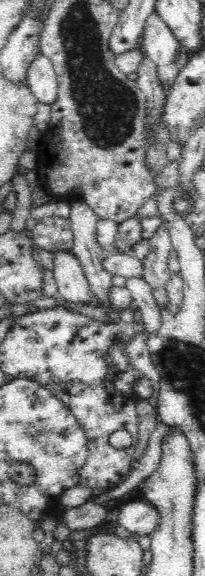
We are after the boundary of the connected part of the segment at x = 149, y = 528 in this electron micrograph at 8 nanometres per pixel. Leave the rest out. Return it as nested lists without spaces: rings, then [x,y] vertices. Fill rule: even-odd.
[[[131,499],[121,504],[117,522],[130,533],[151,535],[158,527],[160,514],[158,510],[142,500]]]

